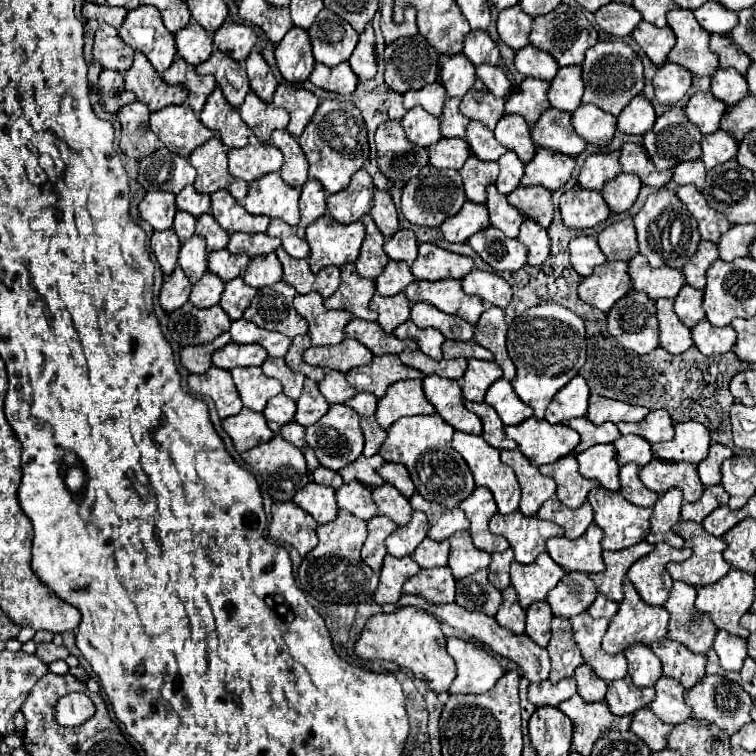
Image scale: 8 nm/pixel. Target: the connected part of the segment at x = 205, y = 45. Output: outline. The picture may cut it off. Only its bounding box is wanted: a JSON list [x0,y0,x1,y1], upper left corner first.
[176,22,214,66]

